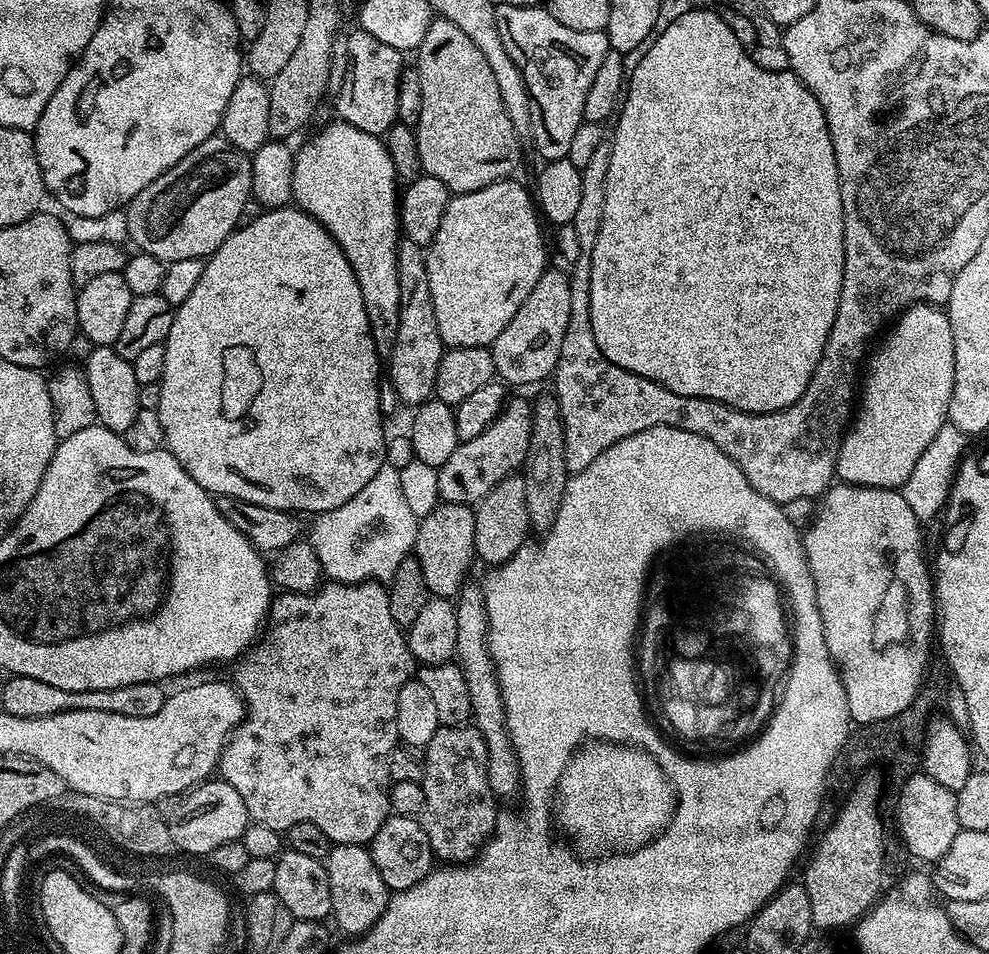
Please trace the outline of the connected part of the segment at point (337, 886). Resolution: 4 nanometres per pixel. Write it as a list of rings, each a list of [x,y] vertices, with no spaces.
[[[333,844],[324,859],[324,869],[330,878],[331,919],[348,935],[345,937],[359,937],[384,913],[390,895],[378,866],[374,866],[371,851],[363,844]]]

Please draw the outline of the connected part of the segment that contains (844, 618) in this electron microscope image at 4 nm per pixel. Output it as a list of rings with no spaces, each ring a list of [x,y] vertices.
[[[837,483],[829,487],[819,501],[820,509],[812,520],[808,532],[803,533],[804,557],[808,568],[812,571],[812,585],[816,588],[816,605],[822,614],[822,630],[826,634],[826,650],[830,650],[830,658],[836,663],[840,672],[842,686],[846,692],[846,706],[849,717],[857,725],[882,722],[898,715],[902,710],[913,707],[916,691],[920,688],[920,679],[924,676],[924,667],[928,664],[928,643],[934,640],[934,580],[930,575],[929,561],[923,554],[924,537],[922,522],[910,510],[900,490],[894,488],[863,488],[857,484]]]

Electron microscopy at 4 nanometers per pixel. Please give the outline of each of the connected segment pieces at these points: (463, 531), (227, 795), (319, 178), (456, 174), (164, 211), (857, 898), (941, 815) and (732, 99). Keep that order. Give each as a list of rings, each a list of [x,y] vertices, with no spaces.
[[[440,502],[428,516],[419,521],[414,558],[422,566],[422,578],[426,578],[429,593],[436,598],[455,598],[465,587],[472,560],[477,559],[474,546],[474,522],[476,513],[467,504]]]
[[[209,778],[196,785],[184,796],[182,810],[170,820],[175,847],[192,856],[207,857],[218,846],[241,839],[250,821],[246,802],[242,802],[238,790],[219,778]]]
[[[339,118],[333,121],[316,136],[310,137],[301,146],[300,152],[298,148],[295,153],[292,198],[295,207],[313,216],[330,233],[334,242],[338,242],[342,254],[346,254],[346,262],[350,262],[354,278],[358,278],[358,286],[362,290],[362,302],[366,306],[366,318],[370,322],[370,334],[376,343],[376,351],[381,357],[387,358],[391,356],[392,347],[398,338],[400,317],[396,247],[400,244],[402,233],[399,229],[398,188],[396,192],[398,177],[381,137],[366,134],[366,130],[358,130],[358,126],[350,126]]]
[[[436,18],[430,30],[426,30],[426,38],[422,38],[416,58],[414,66],[422,78],[422,114],[418,114],[414,131],[423,175],[438,178],[452,194],[482,190],[494,182],[509,179],[520,160],[522,140],[510,122],[510,114],[506,114],[494,70],[490,70],[490,62],[486,62],[482,50],[478,50],[454,22]]]
[[[217,134],[210,137],[206,142],[202,142],[202,146],[198,146],[194,150],[190,150],[190,154],[186,154],[186,158],[182,158],[182,162],[178,162],[174,166],[170,166],[170,170],[166,170],[166,174],[162,174],[158,178],[154,178],[154,182],[150,182],[150,186],[146,186],[146,190],[142,190],[134,197],[131,204],[127,205],[126,211],[128,214],[128,235],[130,237],[131,243],[136,243],[135,246],[139,251],[145,252],[146,254],[154,254],[154,258],[158,258],[162,261],[169,261],[169,260],[177,260],[178,258],[198,258],[199,260],[204,260],[205,258],[212,255],[213,252],[218,250],[218,246],[222,246],[222,242],[226,242],[226,238],[231,234],[231,232],[235,232],[238,225],[240,224],[239,215],[242,212],[242,208],[246,205],[249,197],[252,194],[252,162],[247,152],[240,152],[236,149],[233,144],[231,144],[223,134]]]
[[[872,770],[865,771],[857,779],[861,780],[849,794],[848,801],[837,811],[836,820],[819,837],[820,845],[802,877],[810,898],[812,922],[817,929],[851,925],[877,903],[881,895],[880,883],[886,880],[882,866],[882,842],[886,829],[876,809],[880,800],[880,780],[874,773]]]
[[[913,774],[903,781],[900,797],[896,800],[896,820],[900,823],[898,835],[908,849],[909,857],[935,862],[950,850],[950,842],[962,831],[958,822],[956,793],[934,782],[934,778]]]
[[[707,7],[695,8],[682,14],[671,22],[670,26],[663,30],[654,46],[643,55],[642,62],[638,63],[634,72],[627,77],[626,91],[622,96],[622,103],[615,117],[616,133],[610,136],[612,149],[610,150],[610,170],[606,170],[606,203],[602,206],[602,226],[598,230],[598,238],[594,242],[592,251],[592,269],[590,270],[590,322],[594,330],[594,342],[598,350],[614,366],[622,366],[622,370],[630,370],[642,378],[650,378],[666,390],[674,390],[674,394],[693,396],[694,398],[706,398],[714,402],[722,402],[731,408],[737,408],[739,412],[777,412],[788,408],[810,386],[810,378],[814,378],[814,370],[822,358],[822,350],[826,350],[826,342],[830,338],[830,330],[834,326],[834,318],[838,314],[838,302],[842,294],[842,274],[844,273],[844,211],[842,210],[842,194],[840,193],[840,179],[838,178],[838,166],[834,158],[834,146],[830,138],[830,130],[826,122],[826,114],[814,98],[814,94],[805,91],[804,96],[796,96],[802,92],[800,79],[795,72],[771,72],[757,62],[750,55],[749,49],[739,44],[731,29],[729,21],[716,12],[708,12]]]

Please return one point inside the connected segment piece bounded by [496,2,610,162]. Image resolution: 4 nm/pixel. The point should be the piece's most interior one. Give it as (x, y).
(557, 64)

